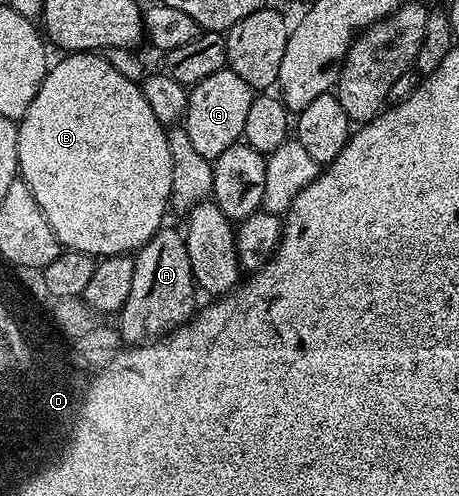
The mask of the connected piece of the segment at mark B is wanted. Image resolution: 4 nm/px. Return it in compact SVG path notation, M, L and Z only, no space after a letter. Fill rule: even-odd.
M96 51L68 53L60 62L53 64L48 74L42 79L42 87L38 87L38 95L34 95L34 103L26 111L26 115L18 122L18 173L24 182L34 191L34 199L38 199L38 207L42 207L42 215L46 215L46 223L54 231L65 250L74 253L89 253L97 259L118 255L119 253L135 254L165 224L164 216L169 216L172 200L172 184L170 183L170 143L168 129L150 111L150 103L146 103L146 95L142 95L137 82L126 79L126 75L114 71L110 67L107 56Z

